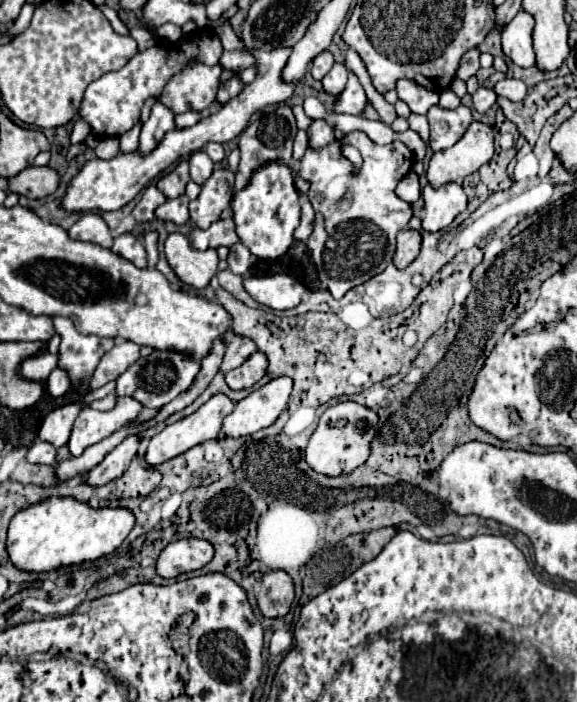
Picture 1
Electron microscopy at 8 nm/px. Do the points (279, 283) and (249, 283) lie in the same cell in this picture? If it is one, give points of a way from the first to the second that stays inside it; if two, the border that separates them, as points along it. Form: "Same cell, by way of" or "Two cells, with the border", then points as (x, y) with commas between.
Same cell, by way of (264, 285)

